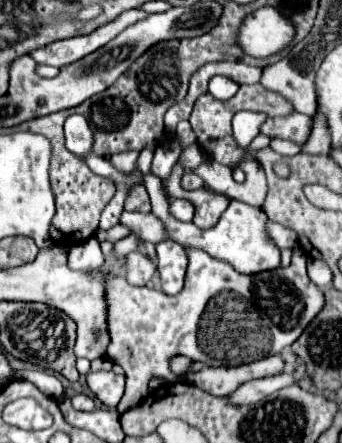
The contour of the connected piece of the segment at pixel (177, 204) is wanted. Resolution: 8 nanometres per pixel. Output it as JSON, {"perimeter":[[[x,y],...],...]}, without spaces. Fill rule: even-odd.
{"perimeter":[[[170,198],[170,212],[182,220],[182,222],[190,222],[192,216],[194,216],[194,206],[192,202],[188,200],[176,200],[176,198]]]}

